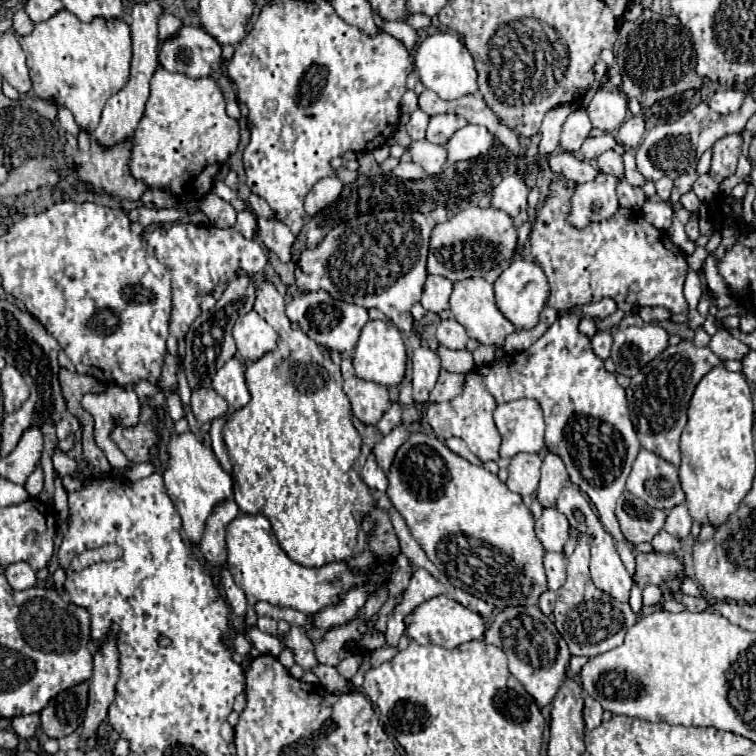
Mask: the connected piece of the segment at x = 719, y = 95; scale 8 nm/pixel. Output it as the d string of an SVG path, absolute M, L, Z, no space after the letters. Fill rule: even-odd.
M728 90L728 92L716 92L712 96L712 100L708 102L708 106L722 115L729 114L733 111L737 111L742 106L742 100L744 100L744 92L734 92L734 90Z

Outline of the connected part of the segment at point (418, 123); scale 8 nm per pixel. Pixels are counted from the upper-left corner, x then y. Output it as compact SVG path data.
M420 108L410 114L410 120L408 120L408 124L406 124L406 132L410 134L412 140L422 140L422 138L424 138L428 120L430 120L430 116L424 114Z

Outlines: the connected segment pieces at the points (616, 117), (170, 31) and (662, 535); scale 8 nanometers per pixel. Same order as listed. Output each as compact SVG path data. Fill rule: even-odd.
M598 90L592 102L588 104L588 116L594 128L604 132L614 132L622 126L628 116L626 98L620 94Z
M162 14L162 18L158 20L158 30L160 30L160 40L166 40L166 36L174 36L174 32L178 32L178 28L182 28L182 22L172 16L172 14Z
M666 530L658 532L652 538L652 546L654 546L656 552L662 552L662 554L676 554L676 552L680 552L680 540L670 536Z

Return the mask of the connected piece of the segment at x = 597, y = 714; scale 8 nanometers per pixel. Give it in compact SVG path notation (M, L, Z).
M586 696L586 700L584 700L584 722L586 722L588 730L600 726L600 722L602 722L602 706L590 696Z

